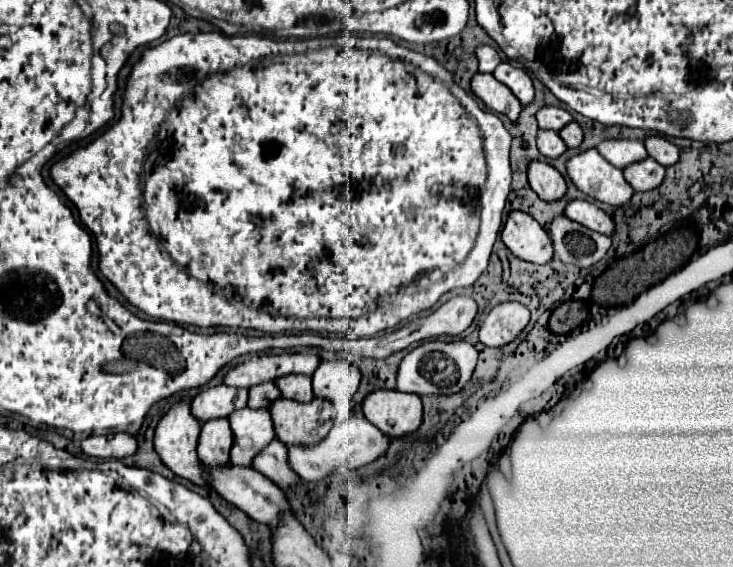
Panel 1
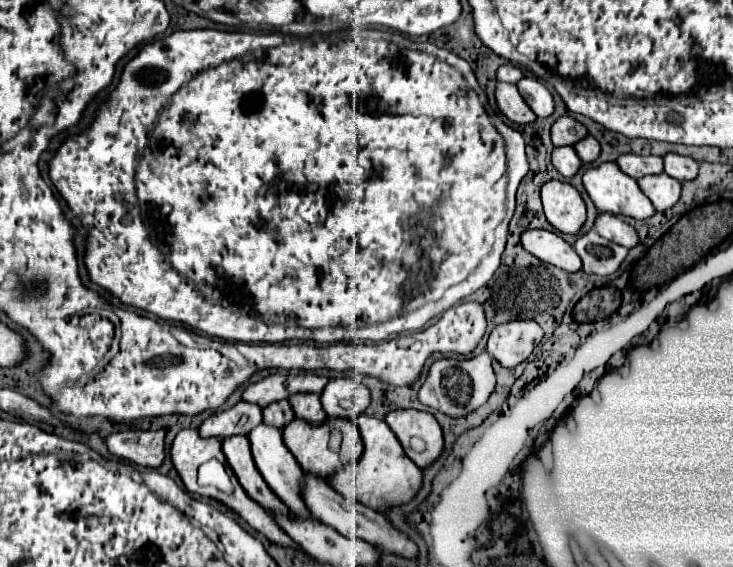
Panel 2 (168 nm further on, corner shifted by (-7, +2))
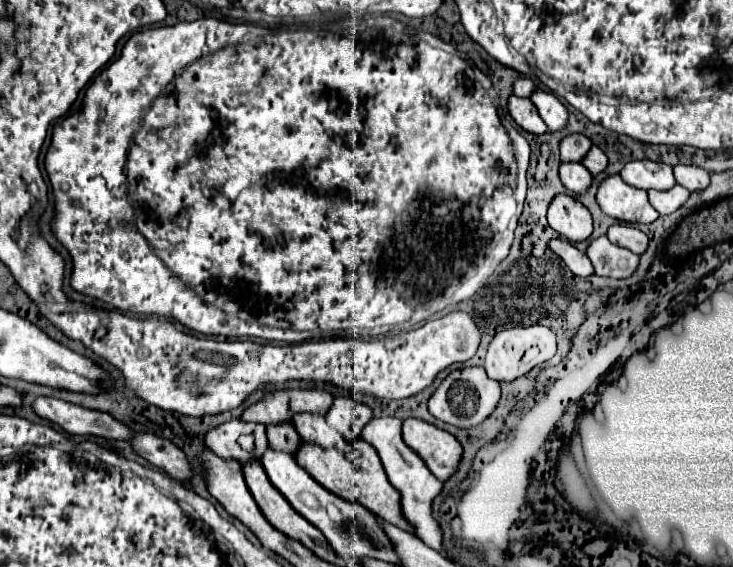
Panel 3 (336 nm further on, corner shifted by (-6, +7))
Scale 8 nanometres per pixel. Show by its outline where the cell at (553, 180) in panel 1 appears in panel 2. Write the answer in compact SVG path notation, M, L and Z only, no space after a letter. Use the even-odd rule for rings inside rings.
M549 181L541 189L543 209L547 221L559 231L567 235L577 235L587 219L585 203L579 191L561 181Z

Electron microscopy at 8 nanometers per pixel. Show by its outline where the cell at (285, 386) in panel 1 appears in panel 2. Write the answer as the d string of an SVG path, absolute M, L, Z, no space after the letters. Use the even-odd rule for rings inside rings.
M297 393L291 395L289 399L295 417L301 417L305 421L309 421L311 425L321 425L325 421L325 411L321 407L319 395L311 395L311 393Z

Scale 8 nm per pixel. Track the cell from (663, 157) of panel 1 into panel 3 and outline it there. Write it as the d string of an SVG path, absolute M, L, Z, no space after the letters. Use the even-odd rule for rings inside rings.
M676 164L674 168L674 178L678 184L682 184L684 188L688 188L690 192L694 190L704 190L710 184L708 172L700 166L694 164Z

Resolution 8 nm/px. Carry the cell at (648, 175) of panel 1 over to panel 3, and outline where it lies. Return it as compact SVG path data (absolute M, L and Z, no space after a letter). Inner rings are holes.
M680 184L672 186L670 190L648 190L648 200L660 214L676 212L688 200L688 196L690 192Z

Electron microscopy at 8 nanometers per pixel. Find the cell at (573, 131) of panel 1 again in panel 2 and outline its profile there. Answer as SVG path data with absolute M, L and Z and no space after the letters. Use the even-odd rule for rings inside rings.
M589 135L589 137L585 137L583 141L579 141L579 143L575 145L575 151L577 151L577 155L579 155L579 159L581 159L583 163L593 163L593 161L599 157L601 147L599 147L599 143Z

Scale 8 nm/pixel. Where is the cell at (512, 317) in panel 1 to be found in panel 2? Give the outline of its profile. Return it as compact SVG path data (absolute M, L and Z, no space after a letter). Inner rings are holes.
M519 319L511 323L497 325L487 341L487 353L501 367L513 369L519 363L527 361L535 345L543 339L543 329L533 319Z

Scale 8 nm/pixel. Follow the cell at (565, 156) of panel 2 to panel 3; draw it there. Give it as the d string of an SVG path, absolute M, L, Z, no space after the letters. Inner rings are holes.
M562 162L560 180L572 194L580 194L586 192L586 188L590 186L592 174L580 162Z

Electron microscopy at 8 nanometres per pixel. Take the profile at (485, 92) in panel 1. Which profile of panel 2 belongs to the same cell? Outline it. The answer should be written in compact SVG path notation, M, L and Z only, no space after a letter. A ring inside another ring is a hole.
M497 83L497 105L501 109L501 113L517 123L517 125L529 125L537 119L537 115L529 109L529 105L523 101L523 97L519 95L517 87L515 85L509 85L509 83Z

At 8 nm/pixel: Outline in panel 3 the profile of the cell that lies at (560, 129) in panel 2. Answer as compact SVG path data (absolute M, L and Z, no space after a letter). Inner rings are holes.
M570 134L564 136L560 142L560 156L562 162L580 162L584 158L584 154L588 152L588 148L592 146L590 138L586 138L584 134Z

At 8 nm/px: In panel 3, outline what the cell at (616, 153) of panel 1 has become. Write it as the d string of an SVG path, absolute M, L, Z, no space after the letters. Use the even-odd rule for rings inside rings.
M632 160L628 162L622 172L622 180L634 188L656 188L656 190L668 190L672 184L676 184L672 176L672 168L662 162L652 162L652 160Z

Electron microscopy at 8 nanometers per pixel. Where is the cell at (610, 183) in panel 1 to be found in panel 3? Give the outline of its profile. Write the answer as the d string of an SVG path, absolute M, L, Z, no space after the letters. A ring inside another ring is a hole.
M618 174L606 176L600 186L596 200L604 214L622 222L644 222L652 224L660 214L650 206L648 196L640 188L624 184Z

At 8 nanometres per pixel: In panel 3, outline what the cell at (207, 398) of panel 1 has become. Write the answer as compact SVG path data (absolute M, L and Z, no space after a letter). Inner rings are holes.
M232 418L232 420L222 422L216 428L208 430L204 436L204 444L220 458L236 458L240 464L252 456L260 460L260 456L264 454L264 448L268 448L266 426L264 424L250 424L250 422L244 422L242 418ZM242 434L254 436L254 450L252 452L246 452L240 446L238 438Z

